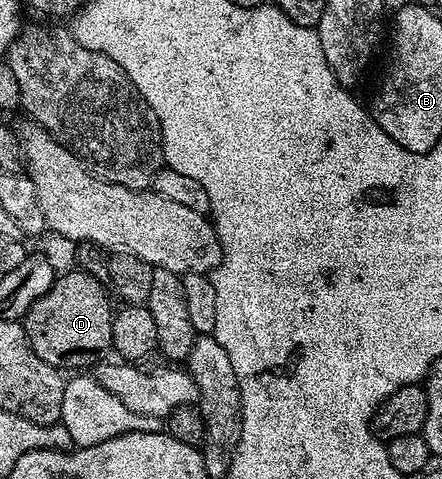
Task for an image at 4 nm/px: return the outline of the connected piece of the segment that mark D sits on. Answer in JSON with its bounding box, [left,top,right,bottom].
[23,270,115,370]

